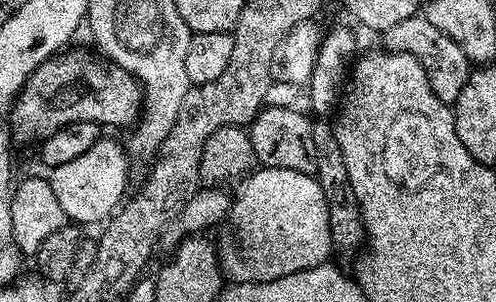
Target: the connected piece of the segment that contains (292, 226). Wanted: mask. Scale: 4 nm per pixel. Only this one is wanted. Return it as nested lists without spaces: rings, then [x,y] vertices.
[[[263,166],[250,173],[242,183],[239,196],[235,196],[228,212],[227,225],[231,230],[219,241],[218,258],[222,277],[233,284],[267,283],[324,265],[333,254],[330,218],[322,186],[313,174],[285,168]]]

